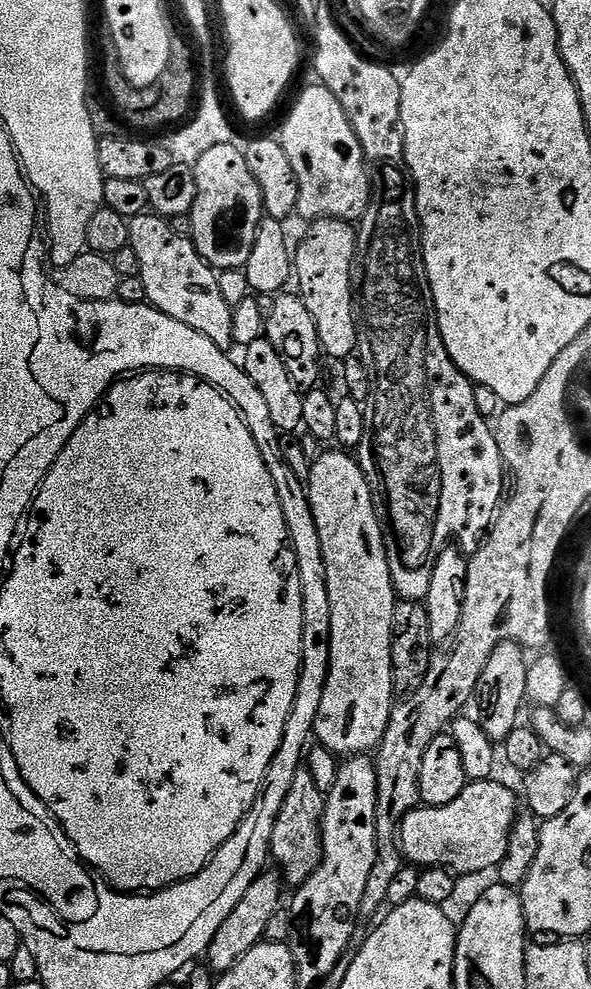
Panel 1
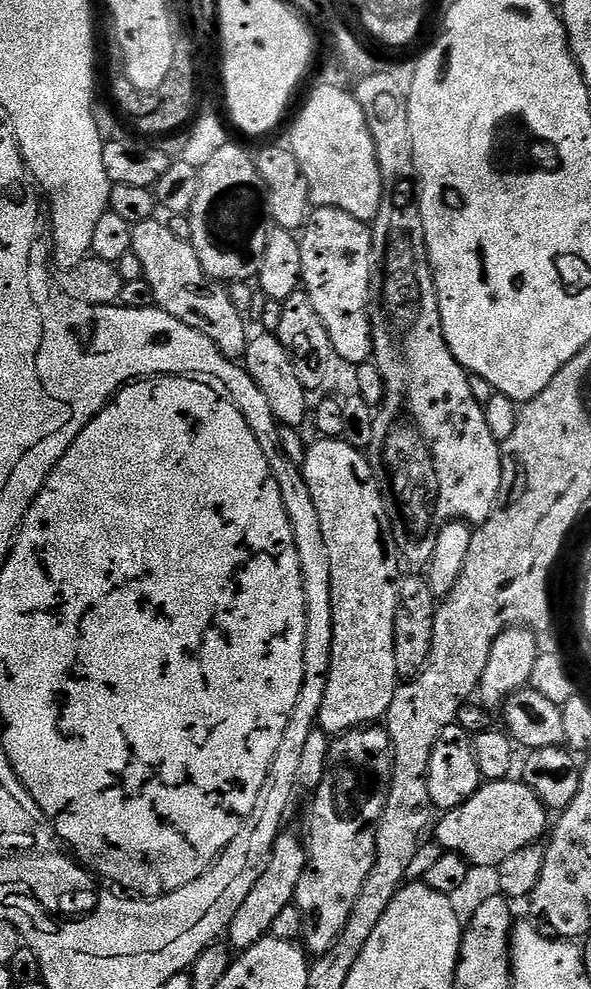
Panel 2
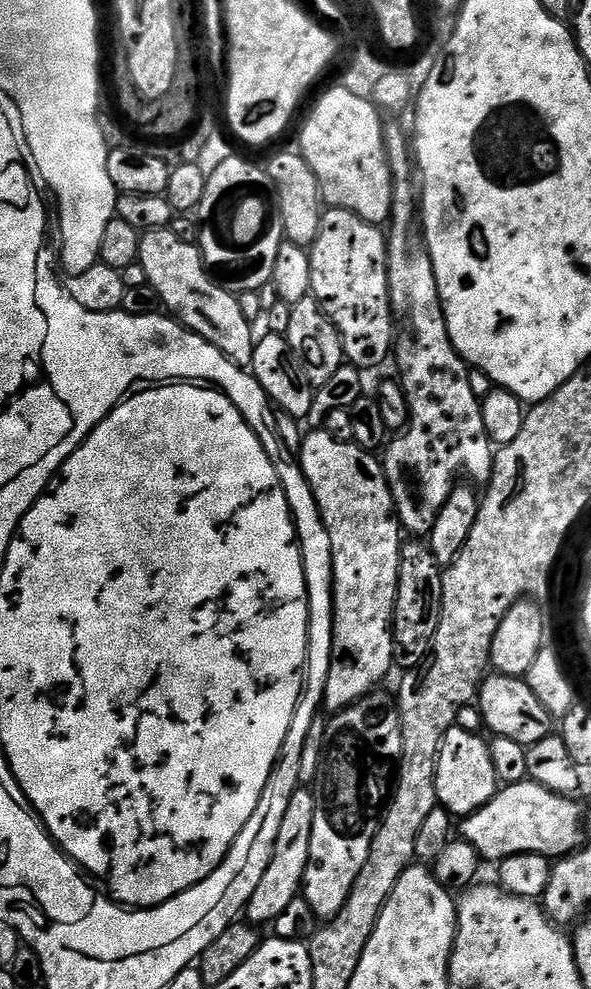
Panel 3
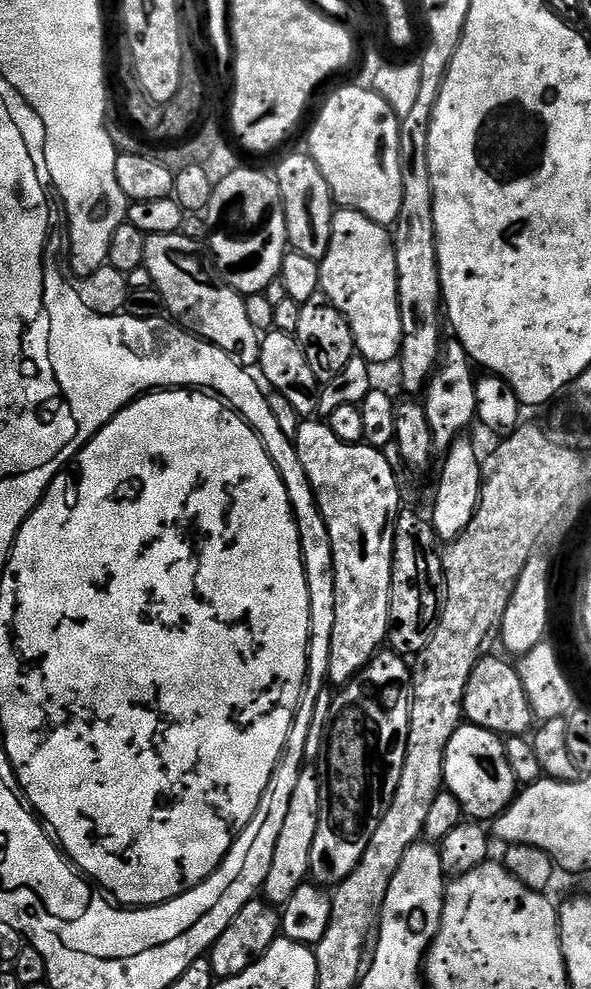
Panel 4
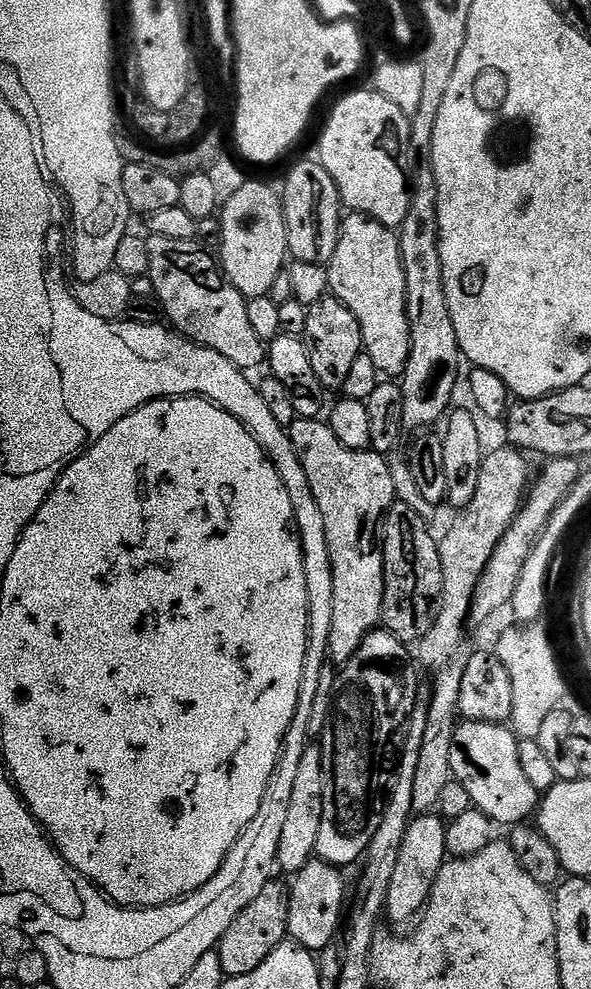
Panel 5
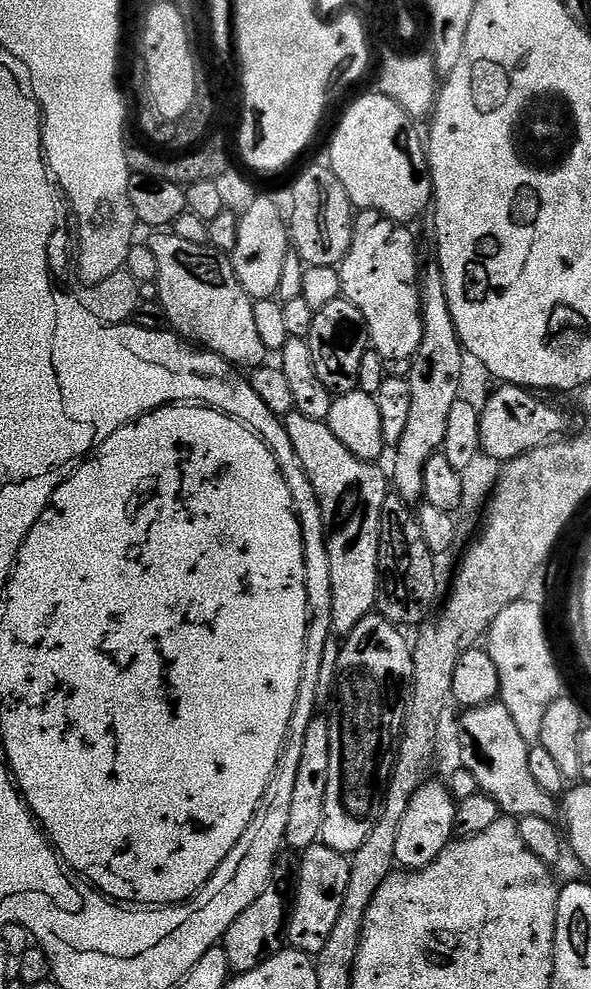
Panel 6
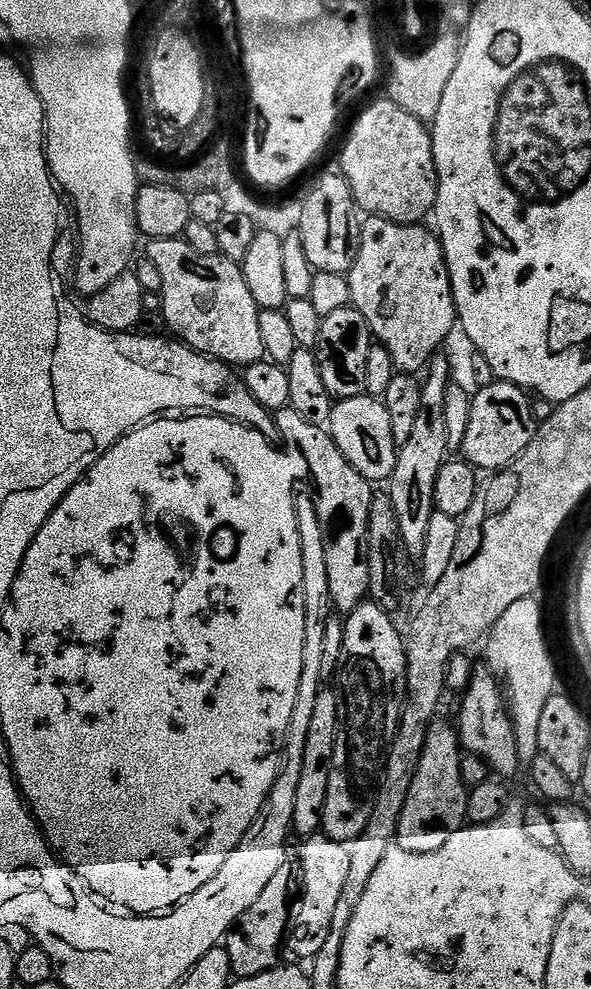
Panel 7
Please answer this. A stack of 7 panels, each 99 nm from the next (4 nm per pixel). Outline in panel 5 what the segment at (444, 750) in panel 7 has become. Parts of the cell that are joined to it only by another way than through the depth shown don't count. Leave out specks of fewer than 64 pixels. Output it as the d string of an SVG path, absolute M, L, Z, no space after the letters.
M436 814L417 815L409 823L402 838L402 850L398 854L398 863L394 866L394 874L390 877L387 919L392 919L396 924L404 924L407 920L415 921L423 913L447 856L445 821Z

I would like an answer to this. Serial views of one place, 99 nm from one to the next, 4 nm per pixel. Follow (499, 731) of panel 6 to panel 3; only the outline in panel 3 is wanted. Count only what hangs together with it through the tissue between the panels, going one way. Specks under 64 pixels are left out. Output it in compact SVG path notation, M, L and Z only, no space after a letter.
M463 726L449 730L440 743L436 759L436 799L453 818L474 814L490 798L494 798L501 787L498 774L494 774L494 762L490 759L489 741L467 732Z

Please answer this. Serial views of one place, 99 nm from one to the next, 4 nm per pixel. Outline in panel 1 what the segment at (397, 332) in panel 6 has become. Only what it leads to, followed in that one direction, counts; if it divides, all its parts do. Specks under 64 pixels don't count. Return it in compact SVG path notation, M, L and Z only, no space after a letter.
M314 220L307 225L300 245L294 248L294 280L300 283L298 294L318 326L318 338L325 357L333 356L337 362L343 362L357 351L360 343L358 327L358 308L354 303L354 265L356 263L357 229L347 220Z

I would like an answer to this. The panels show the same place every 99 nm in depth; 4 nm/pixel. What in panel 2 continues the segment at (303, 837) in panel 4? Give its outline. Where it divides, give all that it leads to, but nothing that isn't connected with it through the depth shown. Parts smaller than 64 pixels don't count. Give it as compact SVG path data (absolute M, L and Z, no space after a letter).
M289 830L281 831L274 842L274 850L270 854L270 862L266 870L262 870L262 878L254 882L254 890L246 894L246 902L234 910L232 921L226 924L226 940L233 949L243 950L254 946L259 940L271 933L275 920L282 910L291 905L296 898L298 882L308 865L308 850L303 839Z

